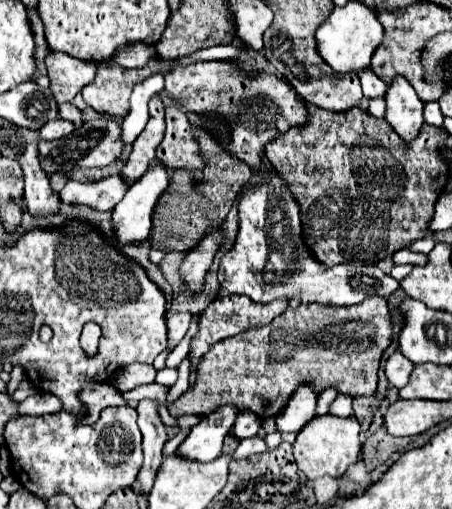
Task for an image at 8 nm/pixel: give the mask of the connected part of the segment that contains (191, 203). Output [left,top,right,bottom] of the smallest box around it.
[150,129,252,251]

